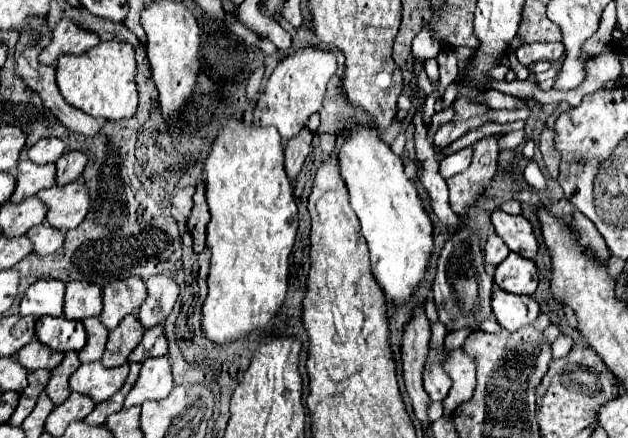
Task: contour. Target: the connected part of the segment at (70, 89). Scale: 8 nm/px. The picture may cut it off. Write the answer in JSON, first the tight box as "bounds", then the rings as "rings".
{"bounds":[57,41,137,121],"rings":[[[107,41],[85,55],[63,55],[57,63],[57,85],[69,105],[91,117],[111,121],[131,119],[137,111],[135,89],[135,49],[129,43]]]}

